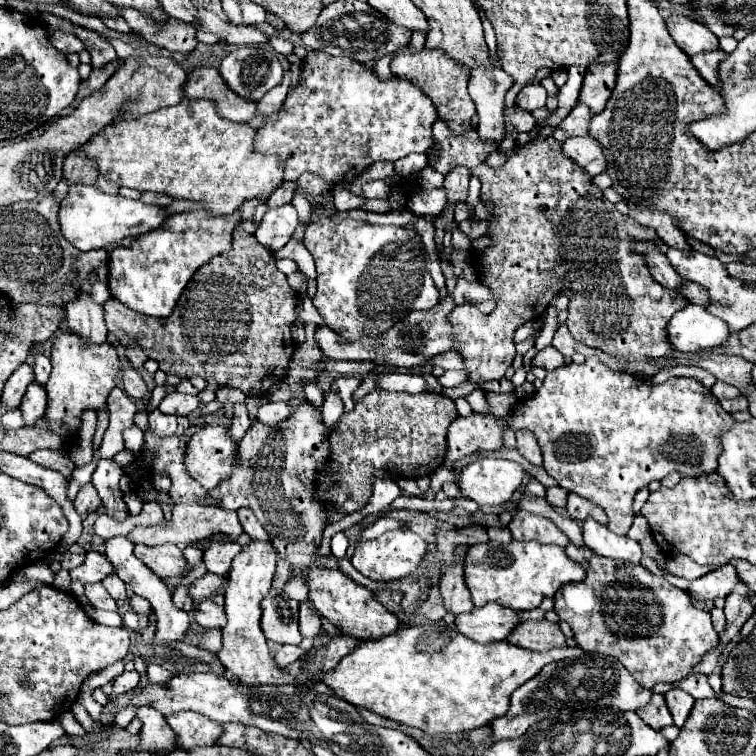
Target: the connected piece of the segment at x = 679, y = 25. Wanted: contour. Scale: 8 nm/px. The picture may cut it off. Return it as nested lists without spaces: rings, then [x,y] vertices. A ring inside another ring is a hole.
[[[668,15],[666,27],[676,41],[676,45],[688,55],[694,57],[698,53],[710,53],[718,49],[718,37],[702,23],[696,23],[694,19],[686,15]]]

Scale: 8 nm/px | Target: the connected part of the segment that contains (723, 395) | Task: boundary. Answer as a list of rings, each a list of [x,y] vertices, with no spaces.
[[[716,381],[716,385],[714,385],[710,391],[712,391],[712,395],[714,395],[718,401],[722,401],[722,399],[734,399],[734,397],[740,395],[740,391],[738,391],[736,387],[732,387],[732,385],[724,383],[724,381]]]

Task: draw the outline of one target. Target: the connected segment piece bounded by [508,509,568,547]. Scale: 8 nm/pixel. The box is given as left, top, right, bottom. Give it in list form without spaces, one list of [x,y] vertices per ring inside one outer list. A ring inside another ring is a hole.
[[[516,509],[514,519],[510,521],[508,529],[512,531],[512,537],[516,541],[540,541],[540,543],[554,543],[560,547],[568,545],[568,539],[550,519],[542,515],[534,515],[524,509]]]

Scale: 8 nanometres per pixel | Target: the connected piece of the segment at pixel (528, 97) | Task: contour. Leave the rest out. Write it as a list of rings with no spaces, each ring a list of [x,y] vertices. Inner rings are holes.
[[[530,83],[530,85],[526,85],[526,87],[518,93],[516,105],[518,105],[520,109],[534,111],[534,109],[538,109],[538,107],[544,107],[544,105],[546,105],[546,99],[548,99],[546,89],[544,89],[540,83]]]

